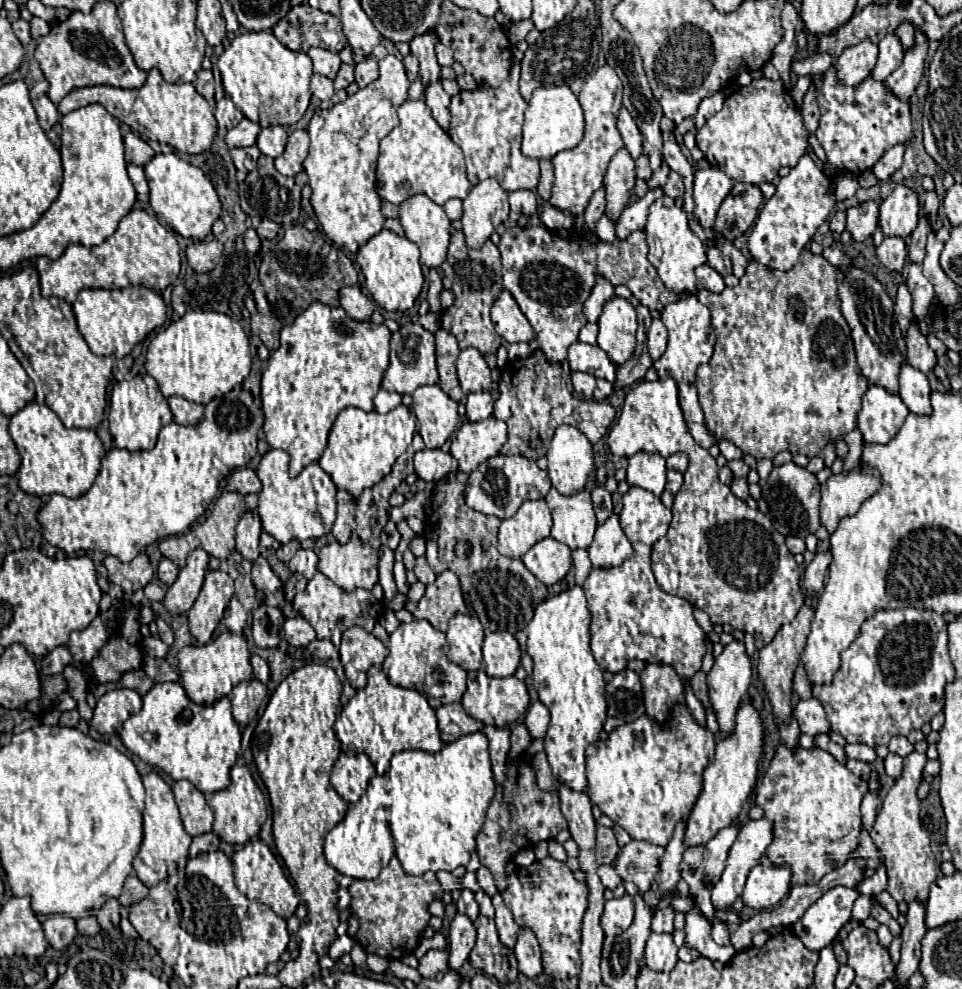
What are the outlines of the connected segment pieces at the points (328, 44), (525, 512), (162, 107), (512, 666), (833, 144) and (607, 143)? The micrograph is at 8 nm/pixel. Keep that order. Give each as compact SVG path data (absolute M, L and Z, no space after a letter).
M307 2L291 8L287 16L275 24L273 34L283 46L295 52L307 52L311 46L341 52L347 46L339 18L315 10Z
M525 500L515 516L501 520L497 550L507 558L523 558L523 554L529 548L533 548L533 544L537 544L539 540L549 536L551 526L553 526L553 522L551 522L551 510L549 510L547 502L545 500Z
M153 68L141 88L115 88L115 86L89 86L69 92L57 106L61 114L77 110L87 104L101 104L111 116L127 124L135 134L157 140L159 144L169 144L185 154L201 154L211 148L213 136L217 132L217 122L207 100L201 96L193 84L169 84L163 80L161 72Z
M487 632L483 642L483 660L489 676L513 676L521 662L521 648L509 632Z
M831 66L823 72L817 86L817 106L821 112L819 128L815 130L817 140L825 150L821 172L829 178L837 178L841 172L861 176L871 170L875 162L893 146L909 144L913 138L909 102L897 100L885 82L875 80L871 74L859 86L843 86L837 68Z
M601 66L597 72L593 72L579 94L579 102L585 112L585 136L583 140L571 148L559 152L551 162L555 168L555 180L553 180L553 196L551 206L559 210L569 210L571 214L579 216L583 214L585 206L589 204L593 192L603 186L603 176L607 170L609 160L613 154L623 146L621 134L615 126L617 112L621 108L621 96L623 96L623 84L617 76L617 72L611 66Z

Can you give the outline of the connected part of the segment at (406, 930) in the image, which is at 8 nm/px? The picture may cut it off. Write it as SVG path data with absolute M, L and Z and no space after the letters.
M393 858L375 880L353 880L348 887L351 894L350 908L359 918L359 930L355 938L369 954L381 958L399 960L413 954L417 948L427 922L431 920L429 904L443 898L443 888L435 872L425 872L423 876L407 876L397 858Z

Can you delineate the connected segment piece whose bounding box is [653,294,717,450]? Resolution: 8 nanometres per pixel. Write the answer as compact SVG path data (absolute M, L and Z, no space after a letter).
M693 294L681 302L675 302L675 304L669 304L663 312L661 312L661 320L665 322L667 330L669 330L669 344L667 344L667 350L665 354L653 364L659 378L665 378L671 376L677 386L679 386L679 404L681 404L681 410L685 414L685 422L689 426L689 432L693 436L693 440L709 450L713 444L717 444L717 438L707 430L705 426L705 416L701 412L701 406L699 406L699 400L697 400L697 386L695 386L695 370L699 364L703 362L709 362L711 360L711 354L713 354L713 346L717 342L715 338L715 332L711 328L711 312L705 304L701 304Z

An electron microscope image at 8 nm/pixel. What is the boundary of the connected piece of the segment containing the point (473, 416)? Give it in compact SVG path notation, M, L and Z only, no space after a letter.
M473 392L467 396L467 420L477 422L477 420L485 420L493 414L493 398L491 392Z

